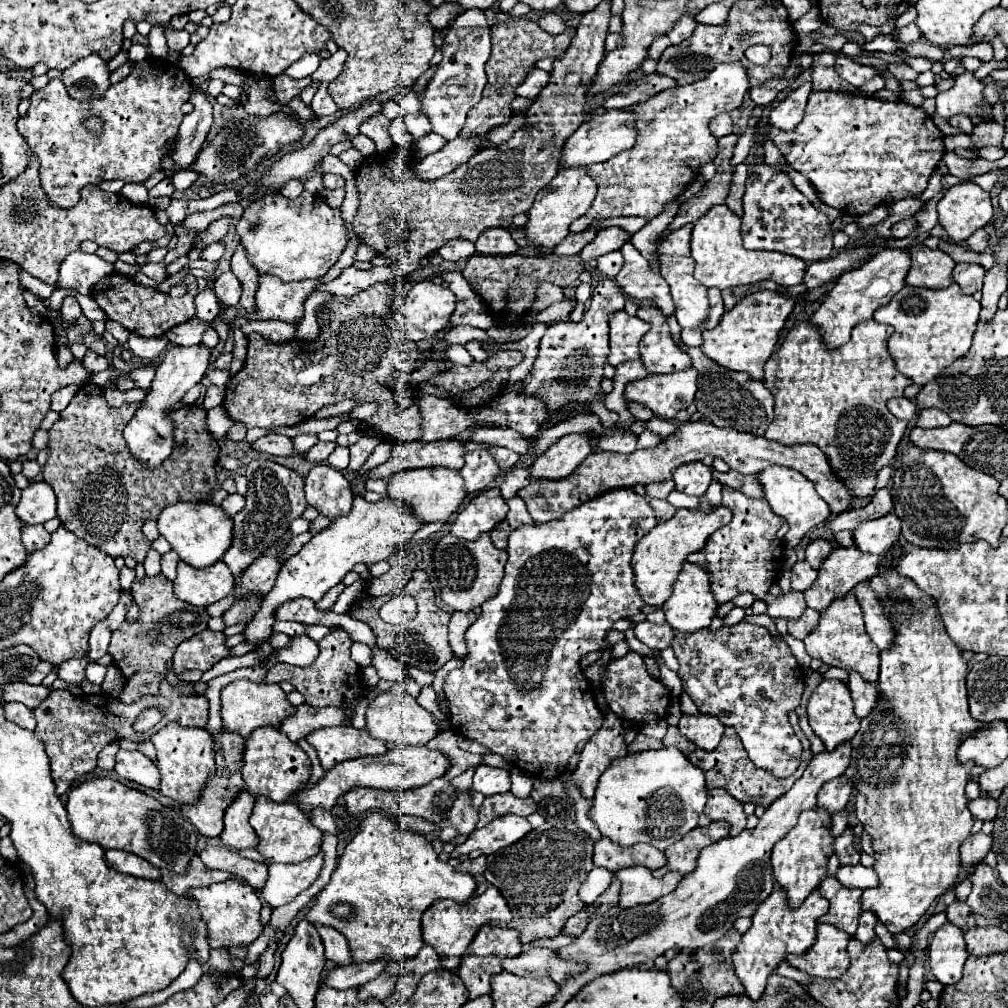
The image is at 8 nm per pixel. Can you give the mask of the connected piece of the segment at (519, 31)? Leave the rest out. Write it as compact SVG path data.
M508 18L491 28L492 54L488 58L488 84L484 88L482 100L470 108L466 124L460 136L482 136L494 124L506 124L512 116L512 100L516 98L516 88L528 76L528 72L536 66L542 58L560 58L566 48L570 46L574 36L574 28L566 28L562 34L552 36L544 32L534 20L522 18Z

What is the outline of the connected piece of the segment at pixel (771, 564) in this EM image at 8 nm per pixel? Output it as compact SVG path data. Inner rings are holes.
M724 488L724 500L722 504L732 508L732 522L718 528L710 542L704 544L702 550L688 556L692 564L698 564L706 572L710 572L712 580L712 594L718 604L724 604L732 600L740 592L752 592L756 598L764 600L768 604L766 614L770 618L798 618L802 616L806 602L802 592L791 590L784 596L770 596L766 594L768 588L778 580L780 568L782 568L782 542L776 538L778 528L784 524L780 516L772 512L772 508L762 498L748 498L746 494L738 490Z

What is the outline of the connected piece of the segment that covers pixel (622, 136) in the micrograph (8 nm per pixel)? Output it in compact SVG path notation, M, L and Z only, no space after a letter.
M608 110L600 118L582 122L582 126L572 136L566 138L566 142L560 150L560 164L570 168L570 166L588 166L588 164L596 164L596 162L606 162L612 156L616 156L618 152L632 148L634 140L636 140L634 118L624 110Z

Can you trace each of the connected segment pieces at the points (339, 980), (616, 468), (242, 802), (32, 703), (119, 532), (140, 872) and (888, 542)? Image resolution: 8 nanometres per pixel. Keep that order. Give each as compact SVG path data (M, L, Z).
M380 958L380 960L374 960L374 962L338 966L324 978L324 982L330 984L332 988L338 988L338 990L356 988L356 986L362 986L368 980L376 978L384 970L386 964L388 964L388 958Z
M706 420L686 422L678 428L678 432L664 440L664 444L648 450L636 450L632 454L616 454L616 452L597 451L588 456L576 468L572 476L562 480L532 480L526 488L518 490L518 496L524 498L530 516L536 522L548 522L560 518L564 512L592 500L594 496L616 488L616 486L636 486L636 484L650 484L660 480L670 480L672 470L680 462L696 462L704 456L720 456L732 470L740 474L760 474L768 466L788 466L804 474L814 486L818 496L830 506L832 514L840 514L852 508L850 488L834 476L830 460L826 454L814 444L796 444L784 446L776 440L766 440L764 436L754 436L750 432L738 432L734 428L718 428L714 424L706 424Z
M240 790L238 796L232 800L232 804L224 812L224 830L220 834L220 840L230 848L256 848L258 836L248 824L248 818L252 814L252 808L256 804L256 798Z
M14 682L14 684L6 684L4 686L4 700L8 702L22 702L28 708L36 708L42 700L46 700L50 696L52 688L48 686L30 686L26 682Z
M92 384L82 386L68 408L62 410L62 420L50 428L48 444L52 454L42 468L42 476L52 484L58 496L58 518L66 522L70 532L112 558L132 556L142 564L150 550L150 542L140 530L144 520L158 518L162 508L180 500L206 500L206 494L214 492L218 484L216 464L222 450L206 428L206 410L180 406L174 410L174 438L186 444L186 450L174 448L174 456L154 472L140 468L140 464L134 464L134 458L130 458L130 452L126 452L126 442L122 440L122 430L136 410L138 404L110 408L100 388Z
M108 850L106 852L108 864L124 874L146 878L146 880L160 880L160 870L154 868L148 860L142 860L140 856L134 856L124 850Z
M894 512L878 518L878 520L870 520L866 524L860 524L852 532L856 546L862 552L870 552L870 554L890 552L894 546L898 546L900 534L902 534L900 520Z

